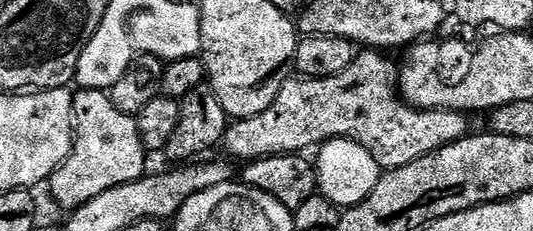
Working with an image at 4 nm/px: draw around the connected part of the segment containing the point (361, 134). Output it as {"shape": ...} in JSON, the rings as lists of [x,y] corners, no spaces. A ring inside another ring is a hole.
{"shape":[[[357,53],[353,62],[332,78],[293,77],[293,82],[286,83],[277,92],[276,99],[273,97],[260,114],[233,121],[225,129],[222,146],[228,149],[227,157],[255,160],[274,154],[295,155],[297,152],[304,152],[307,146],[315,147],[330,138],[348,138],[366,148],[370,156],[374,156],[381,171],[387,172],[402,168],[442,146],[449,146],[451,142],[456,142],[469,133],[470,127],[463,113],[454,110],[418,110],[403,101],[398,93],[397,67],[391,66],[380,54],[383,53]]]}

